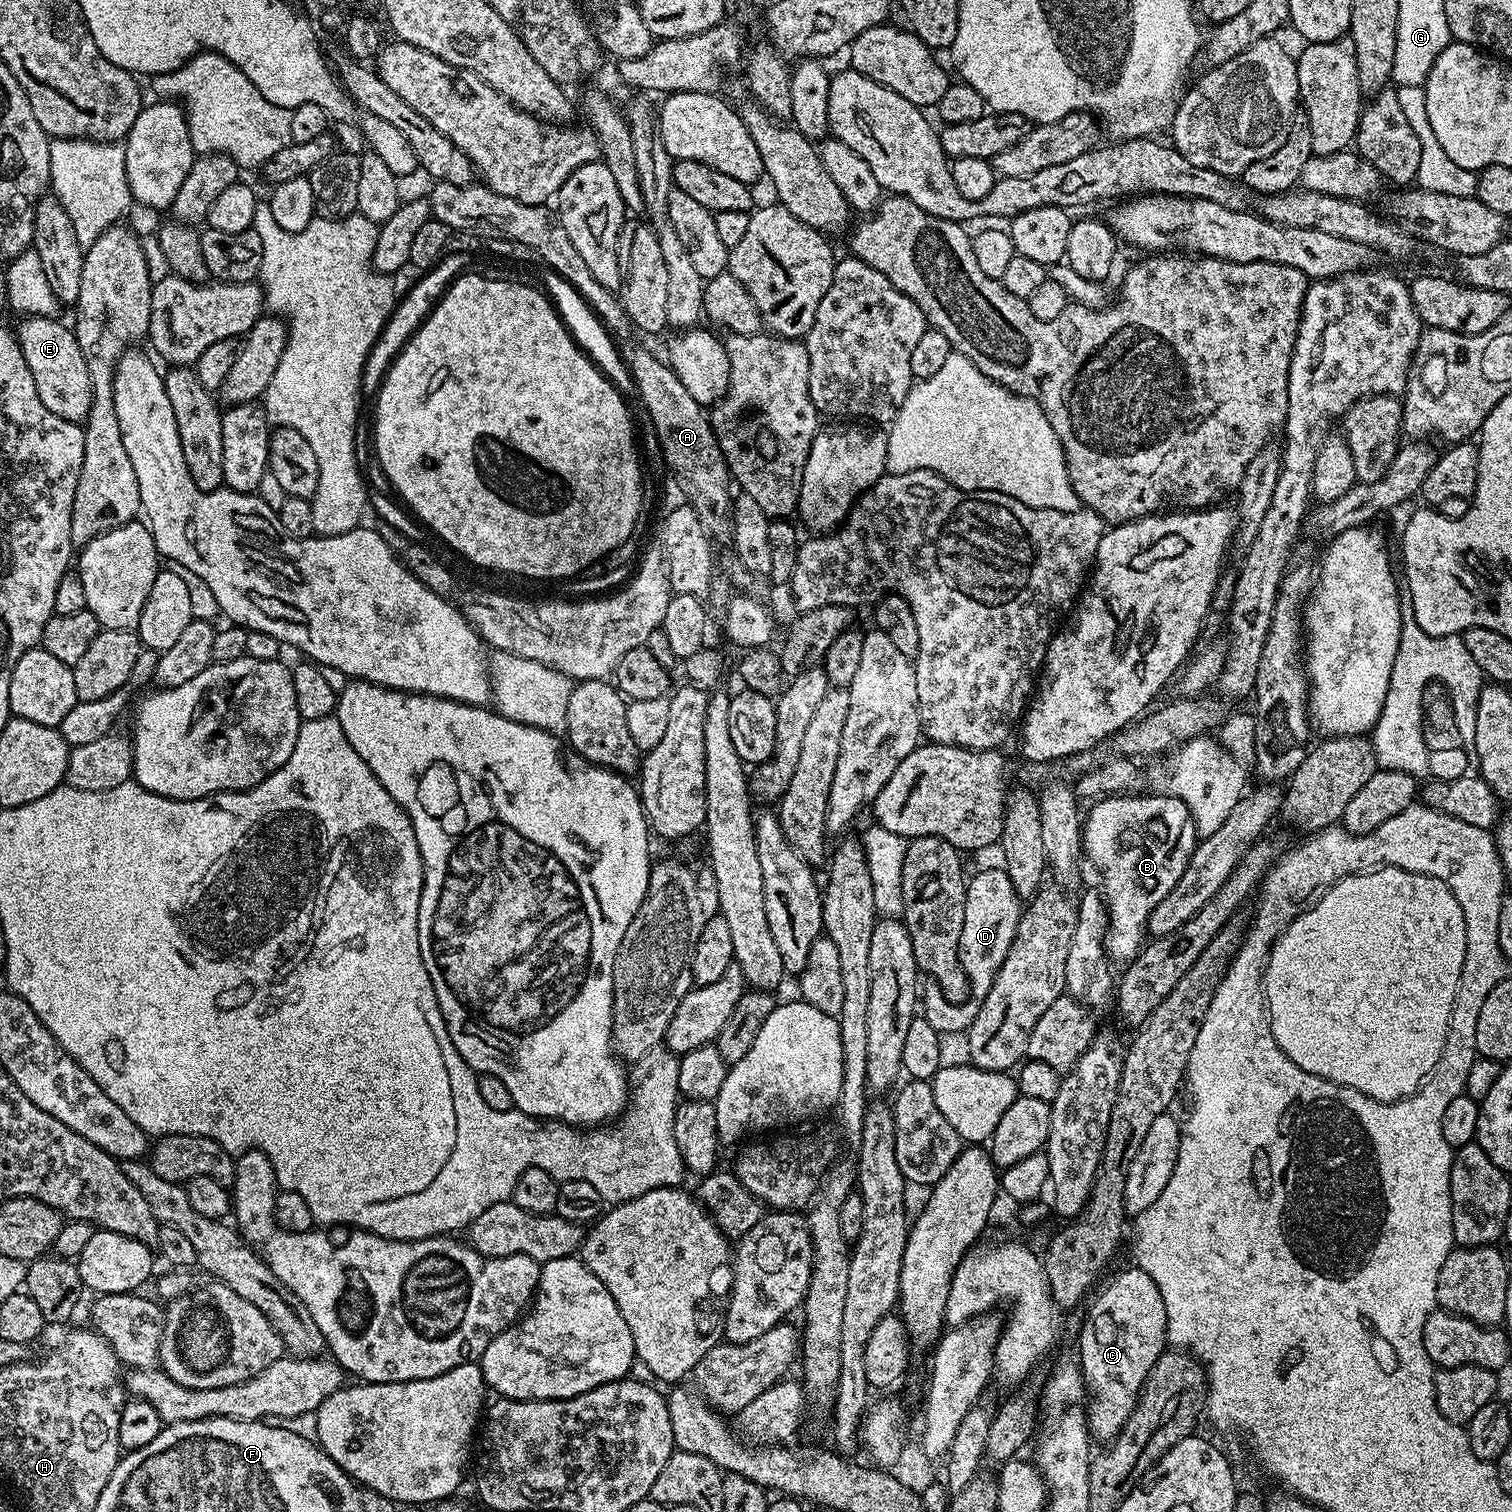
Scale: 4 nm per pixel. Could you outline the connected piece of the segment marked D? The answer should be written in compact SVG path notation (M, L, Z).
M1003 867L984 868L976 877L967 881L966 914L962 922L962 938L960 939L960 965L968 979L970 996L966 1002L951 1004L944 996L944 991L935 982L928 982L922 988L922 1015L941 1034L947 1032L967 1033L968 1027L978 1018L978 1010L990 994L990 986L1014 942L1014 934L1018 930L1018 922L1022 911L1020 895L1014 890L1014 882L1010 882L1008 873Z

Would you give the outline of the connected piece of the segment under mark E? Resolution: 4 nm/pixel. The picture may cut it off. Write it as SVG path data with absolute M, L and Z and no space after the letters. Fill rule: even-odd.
M26 316L19 322L20 328L15 329L16 340L22 346L30 374L34 374L34 386L38 386L42 406L46 406L50 414L58 414L58 418L83 425L90 414L92 387L90 370L86 358L82 358L82 346L78 346L75 331L69 325L67 328L60 318L49 316Z

